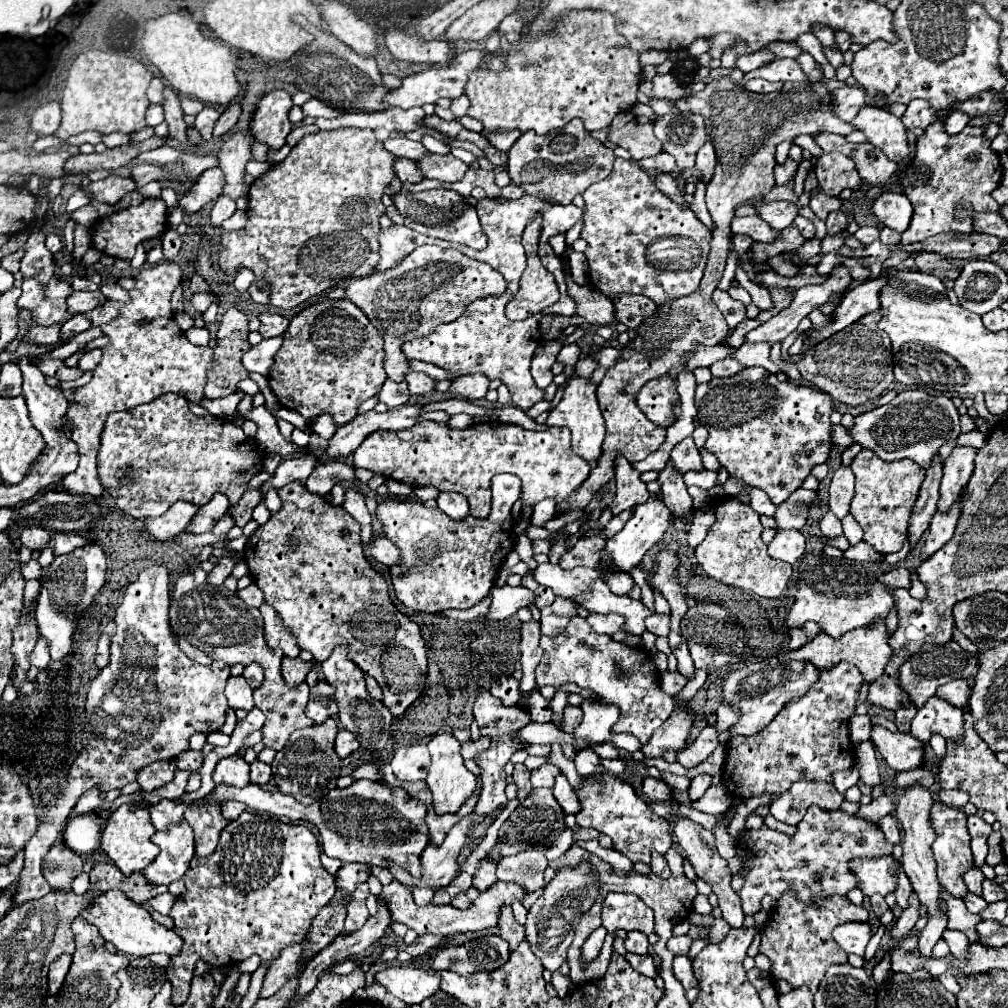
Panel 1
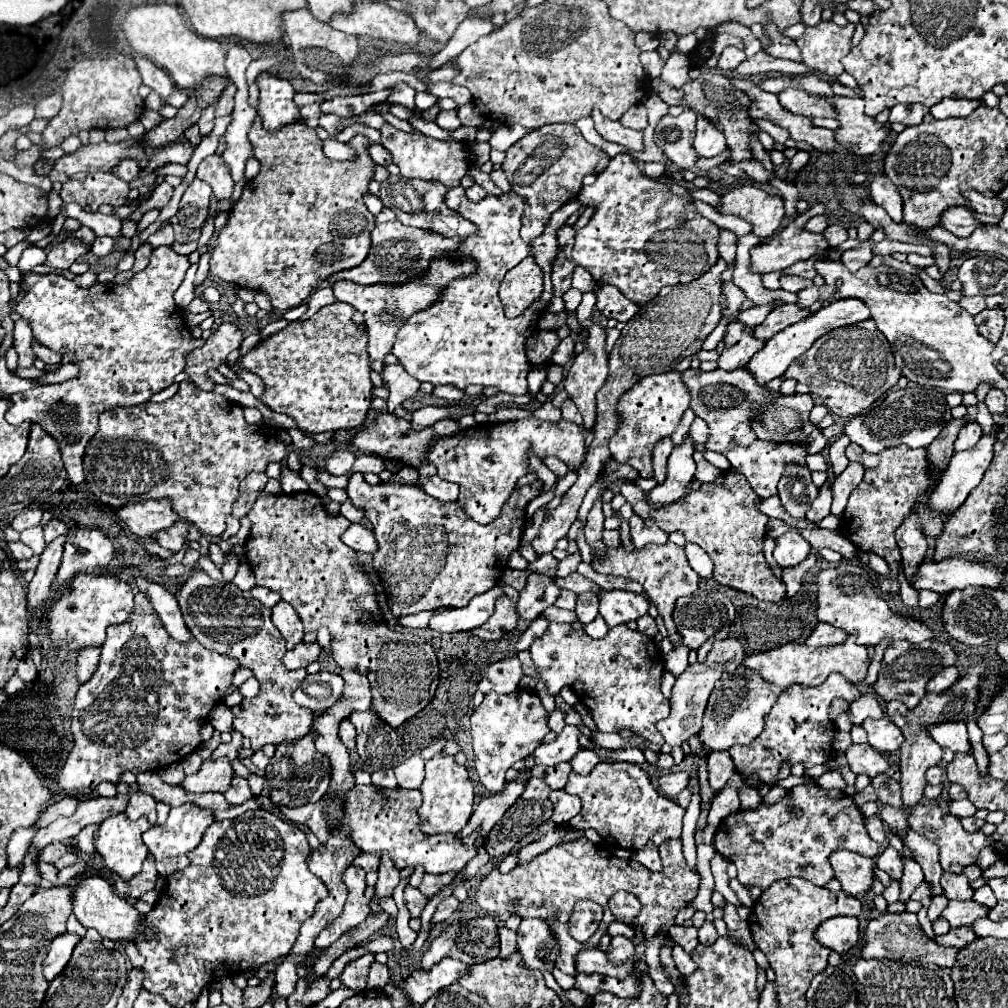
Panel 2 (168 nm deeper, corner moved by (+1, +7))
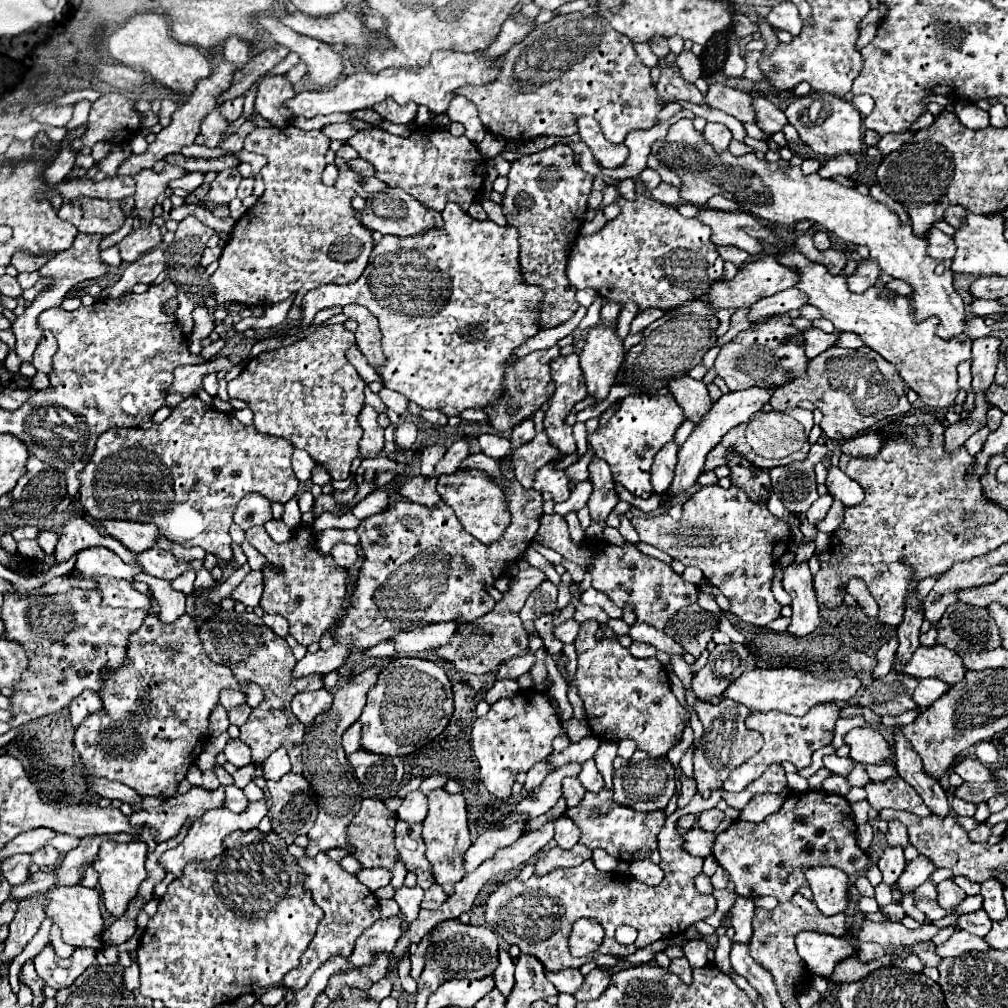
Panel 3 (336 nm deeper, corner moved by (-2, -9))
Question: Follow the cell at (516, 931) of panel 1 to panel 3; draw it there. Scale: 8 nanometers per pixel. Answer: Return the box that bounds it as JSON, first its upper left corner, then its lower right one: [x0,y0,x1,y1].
[494,952,514,998]

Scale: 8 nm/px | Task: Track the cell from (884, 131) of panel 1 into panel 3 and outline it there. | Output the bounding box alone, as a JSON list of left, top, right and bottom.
[786,90,862,158]

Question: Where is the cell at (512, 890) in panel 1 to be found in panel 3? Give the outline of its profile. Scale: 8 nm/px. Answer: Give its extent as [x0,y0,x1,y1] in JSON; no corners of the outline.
[486,790,722,972]

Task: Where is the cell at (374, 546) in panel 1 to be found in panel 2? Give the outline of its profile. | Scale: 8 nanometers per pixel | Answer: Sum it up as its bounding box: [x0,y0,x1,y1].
[343,524,377,554]

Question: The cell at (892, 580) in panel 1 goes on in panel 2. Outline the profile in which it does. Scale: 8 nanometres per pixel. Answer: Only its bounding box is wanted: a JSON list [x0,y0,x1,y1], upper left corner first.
[911,558,1005,594]

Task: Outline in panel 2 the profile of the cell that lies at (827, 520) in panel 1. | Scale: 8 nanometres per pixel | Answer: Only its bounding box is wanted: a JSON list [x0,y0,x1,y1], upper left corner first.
[807,484,831,522]

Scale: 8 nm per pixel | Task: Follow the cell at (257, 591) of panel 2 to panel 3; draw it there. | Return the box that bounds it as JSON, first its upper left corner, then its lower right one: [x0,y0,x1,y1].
[262,614,288,638]

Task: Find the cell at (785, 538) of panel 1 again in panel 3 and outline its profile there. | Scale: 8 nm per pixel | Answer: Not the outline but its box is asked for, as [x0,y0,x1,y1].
[784,564,818,636]

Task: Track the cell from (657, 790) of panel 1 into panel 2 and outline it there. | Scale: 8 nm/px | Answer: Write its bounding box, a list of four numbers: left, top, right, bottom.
[657,772,689,798]

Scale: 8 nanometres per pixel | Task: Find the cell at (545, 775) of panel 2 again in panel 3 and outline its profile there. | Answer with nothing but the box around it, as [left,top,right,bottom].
[562,778,586,808]

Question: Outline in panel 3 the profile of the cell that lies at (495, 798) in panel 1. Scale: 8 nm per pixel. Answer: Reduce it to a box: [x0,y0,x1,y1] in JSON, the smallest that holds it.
[470,690,562,798]

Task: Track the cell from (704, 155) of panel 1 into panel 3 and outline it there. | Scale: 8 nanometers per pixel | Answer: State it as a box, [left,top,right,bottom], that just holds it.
[704,124,732,154]

